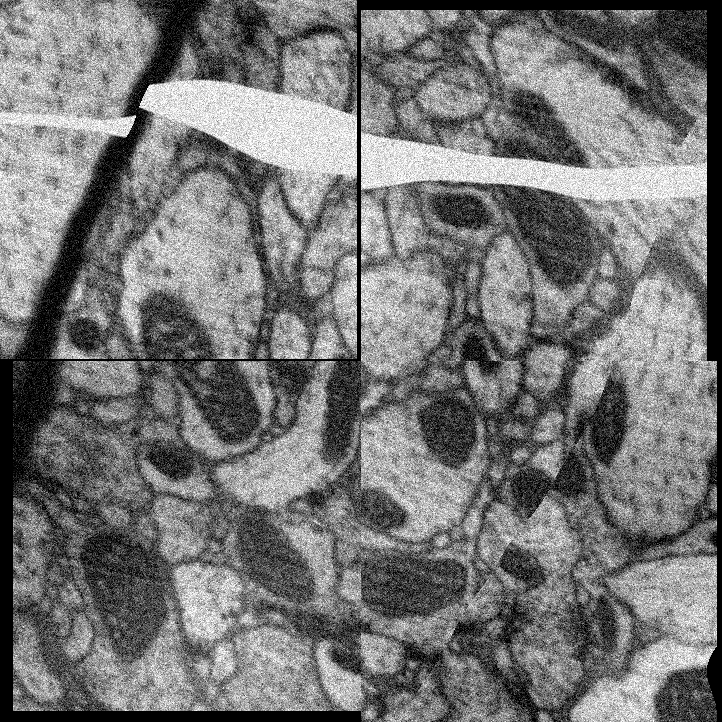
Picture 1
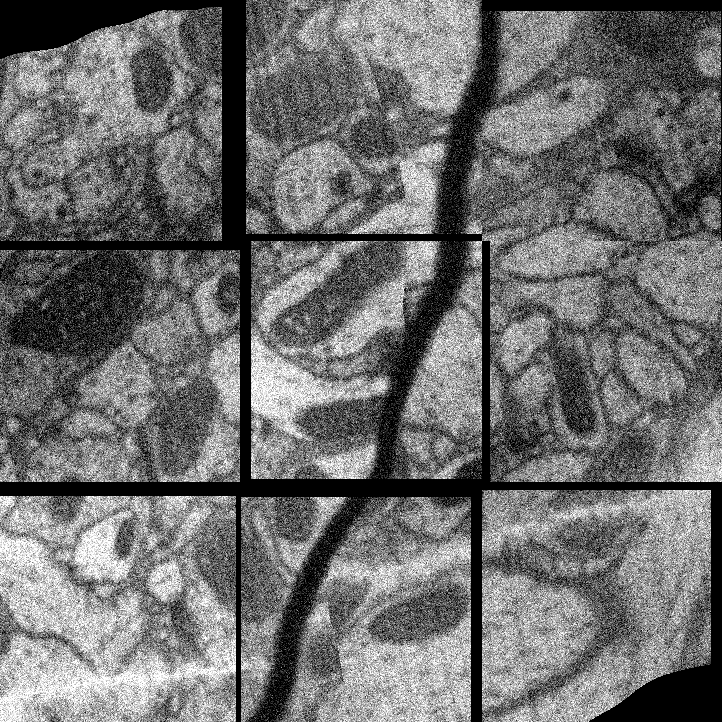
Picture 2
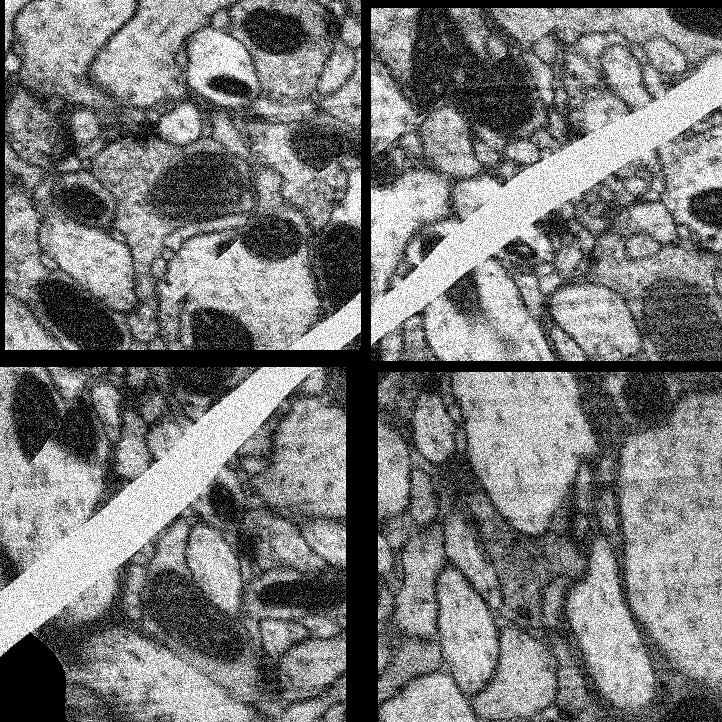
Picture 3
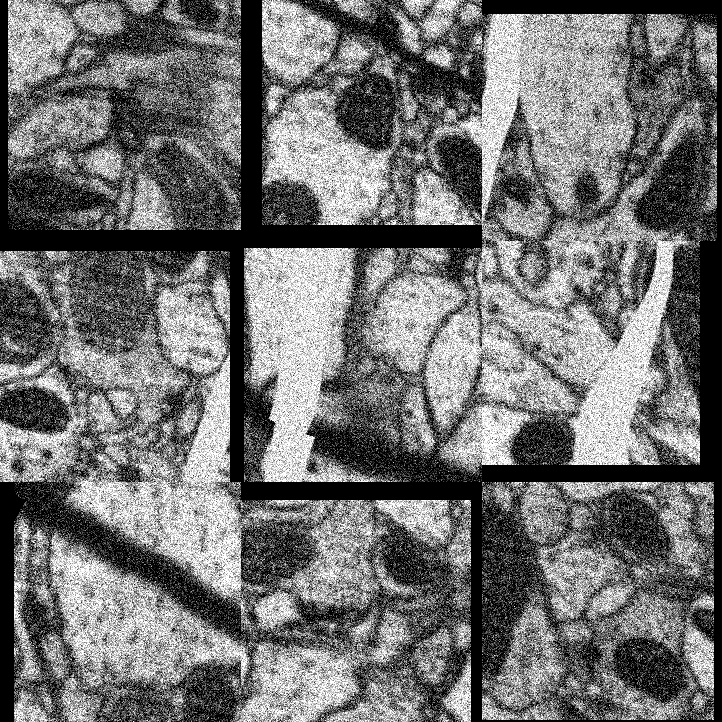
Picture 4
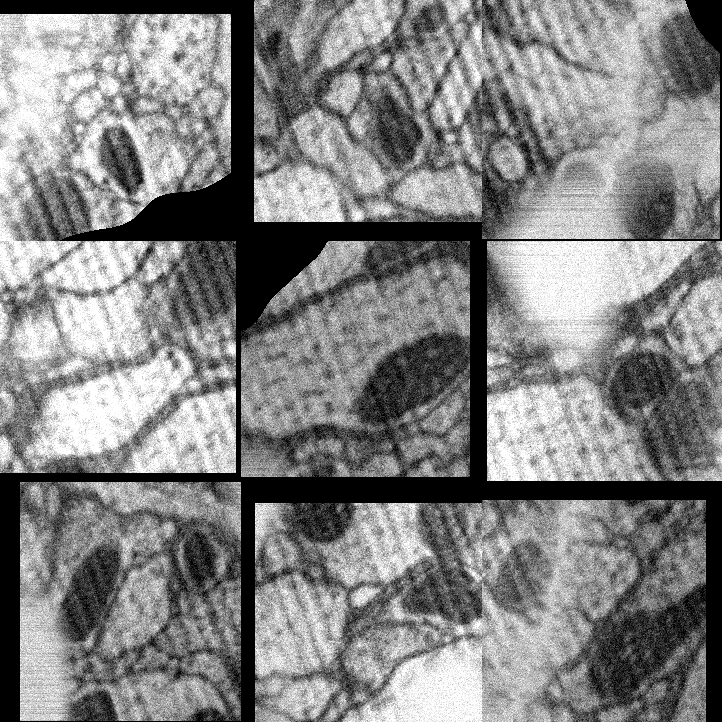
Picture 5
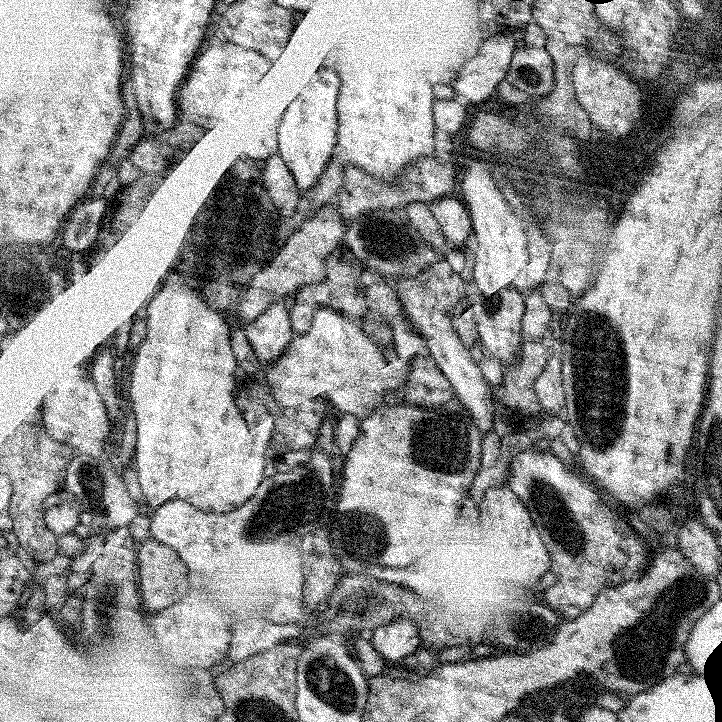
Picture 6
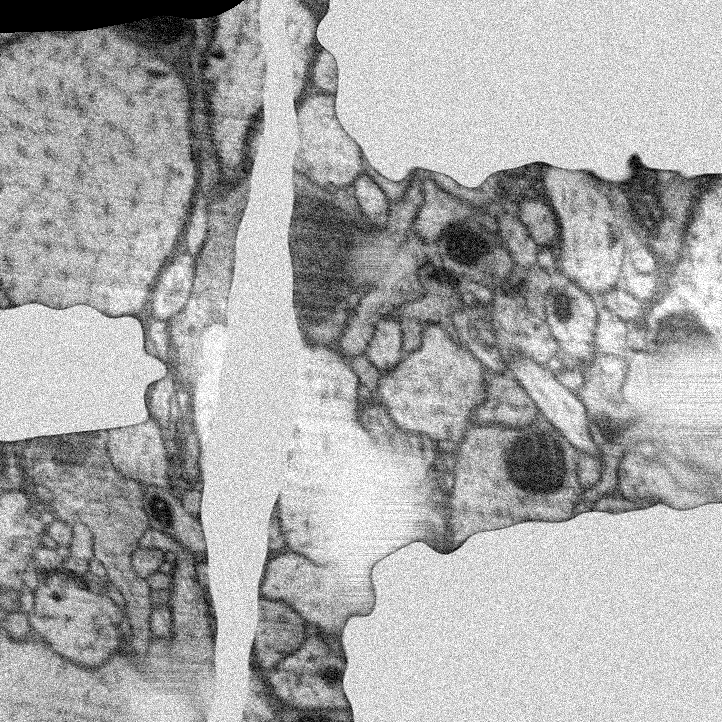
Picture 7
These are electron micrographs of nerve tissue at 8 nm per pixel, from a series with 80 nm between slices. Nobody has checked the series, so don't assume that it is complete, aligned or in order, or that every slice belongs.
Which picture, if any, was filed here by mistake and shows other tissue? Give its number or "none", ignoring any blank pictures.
none

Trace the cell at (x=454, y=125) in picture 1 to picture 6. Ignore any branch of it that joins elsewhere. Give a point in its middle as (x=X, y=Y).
(x=455, y=222)

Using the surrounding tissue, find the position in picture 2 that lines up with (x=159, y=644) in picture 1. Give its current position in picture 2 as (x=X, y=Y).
(x=56, y=357)

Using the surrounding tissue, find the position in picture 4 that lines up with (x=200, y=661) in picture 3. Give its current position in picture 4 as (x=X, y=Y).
(x=199, y=147)

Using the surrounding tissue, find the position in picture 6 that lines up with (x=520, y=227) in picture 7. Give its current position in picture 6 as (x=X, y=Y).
(x=437, y=226)

